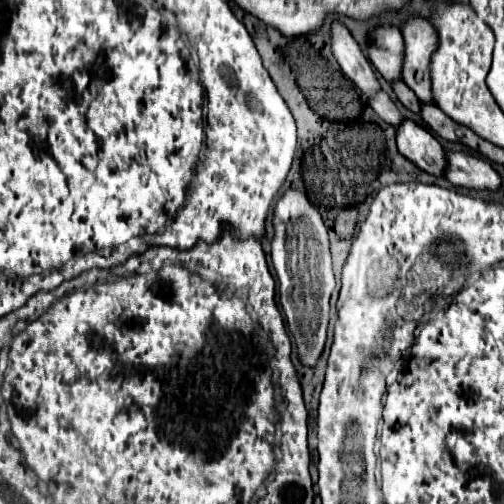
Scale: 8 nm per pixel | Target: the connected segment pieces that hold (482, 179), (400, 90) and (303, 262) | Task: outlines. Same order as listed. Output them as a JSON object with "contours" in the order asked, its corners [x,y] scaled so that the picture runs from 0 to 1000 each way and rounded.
{"contours":[[[[887,302],[891,333],[883,353],[927,377],[970,377],[986,381],[994,373],[994,349],[978,337],[966,317],[919,306],[919,302]]],[[[784,163],[780,179],[804,214],[812,214],[823,226],[835,226],[835,202],[831,194],[823,194],[823,183],[815,175],[808,175],[800,163]]],[[[569,377],[546,405],[542,452],[546,468],[538,476],[538,512],[554,548],[554,599],[569,627],[573,655],[585,667],[597,718],[625,726],[641,698],[653,639],[653,591],[665,567],[649,448],[641,444],[637,421],[613,401],[605,381]]]]}

